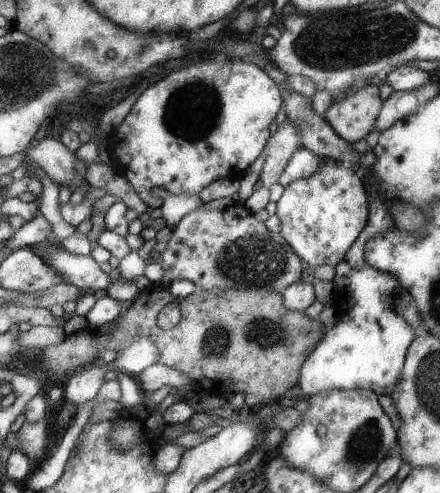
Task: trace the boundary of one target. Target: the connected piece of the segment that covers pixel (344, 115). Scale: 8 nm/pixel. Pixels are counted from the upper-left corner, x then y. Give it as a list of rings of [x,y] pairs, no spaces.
[[[368,84],[347,96],[333,99],[324,118],[346,142],[355,143],[372,132],[382,106],[379,86]]]

